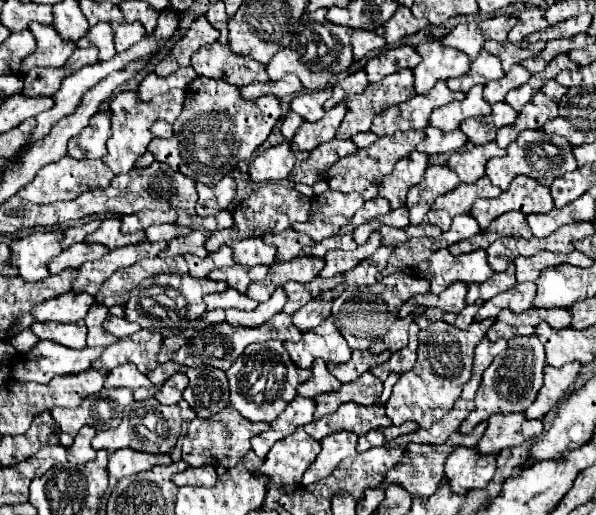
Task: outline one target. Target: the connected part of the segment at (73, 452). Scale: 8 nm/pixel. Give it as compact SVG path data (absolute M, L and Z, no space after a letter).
M82 427L78 431L78 435L74 437L74 445L68 449L68 461L70 463L80 465L80 463L88 463L88 461L96 459L96 451L90 445L94 435L96 435L94 427Z

